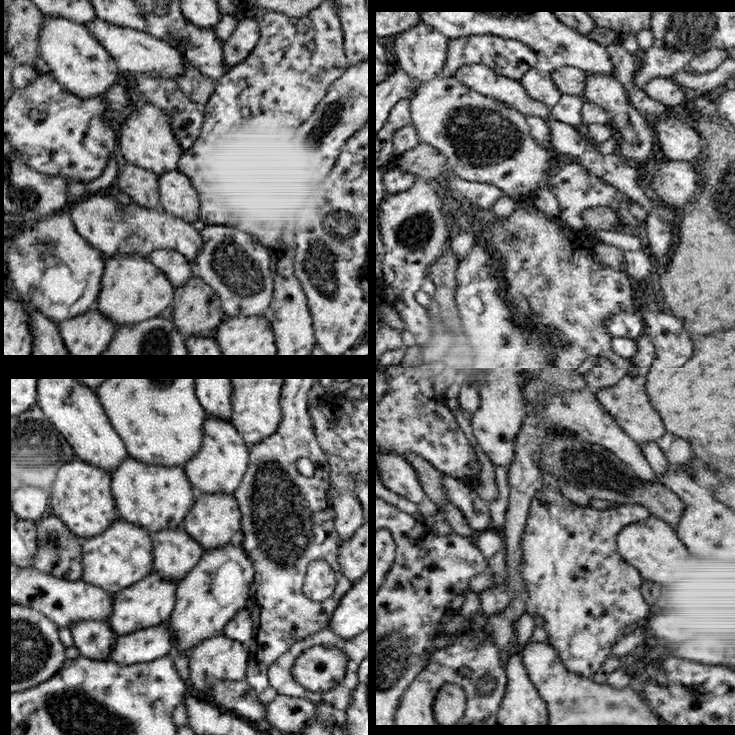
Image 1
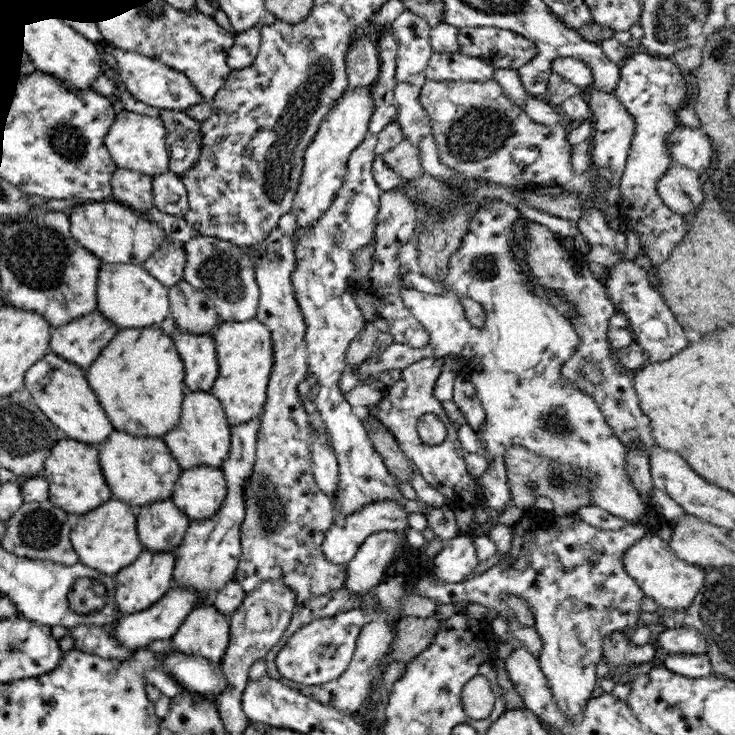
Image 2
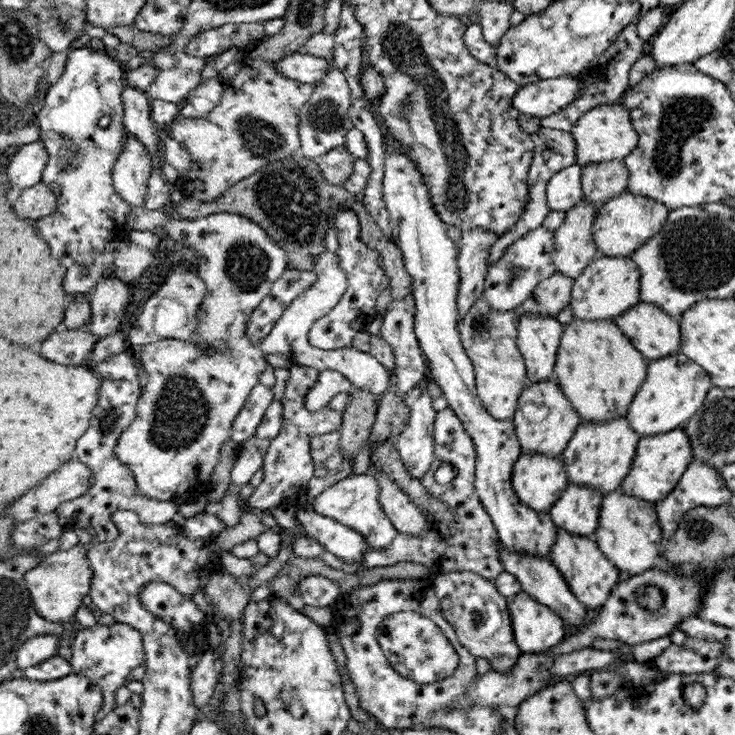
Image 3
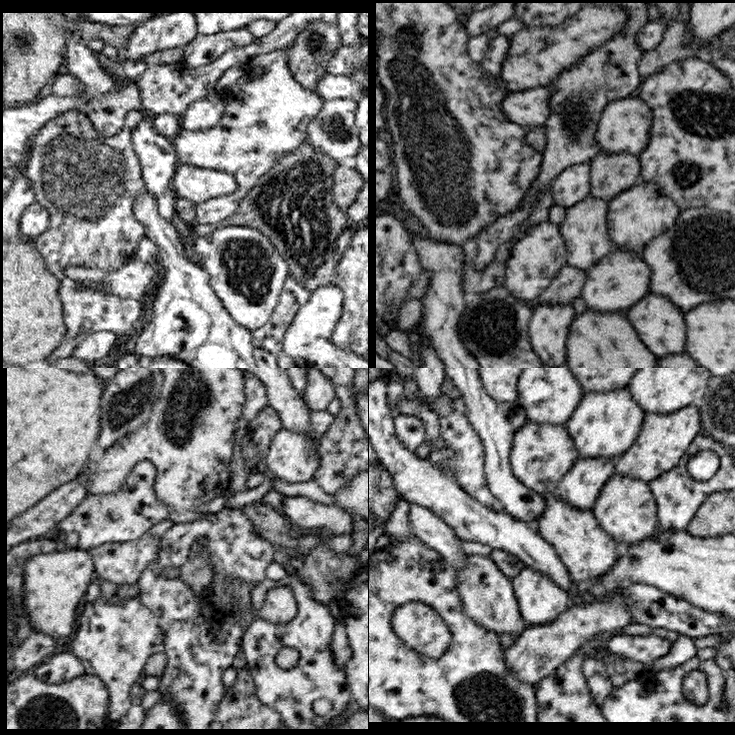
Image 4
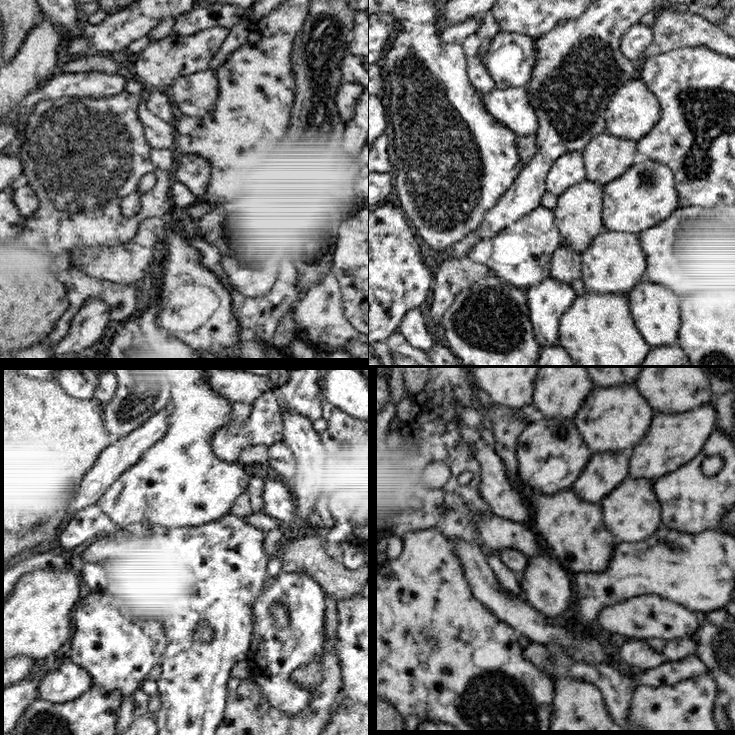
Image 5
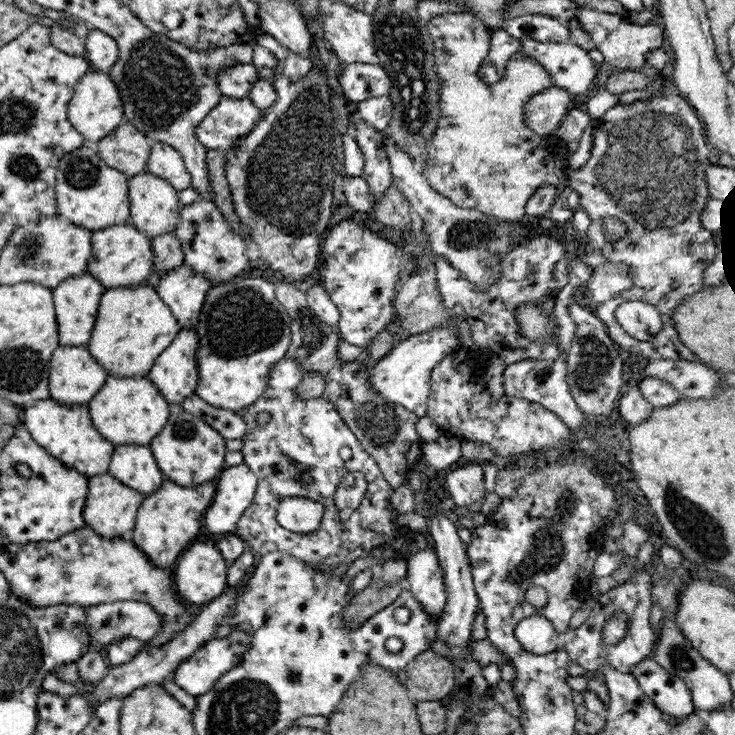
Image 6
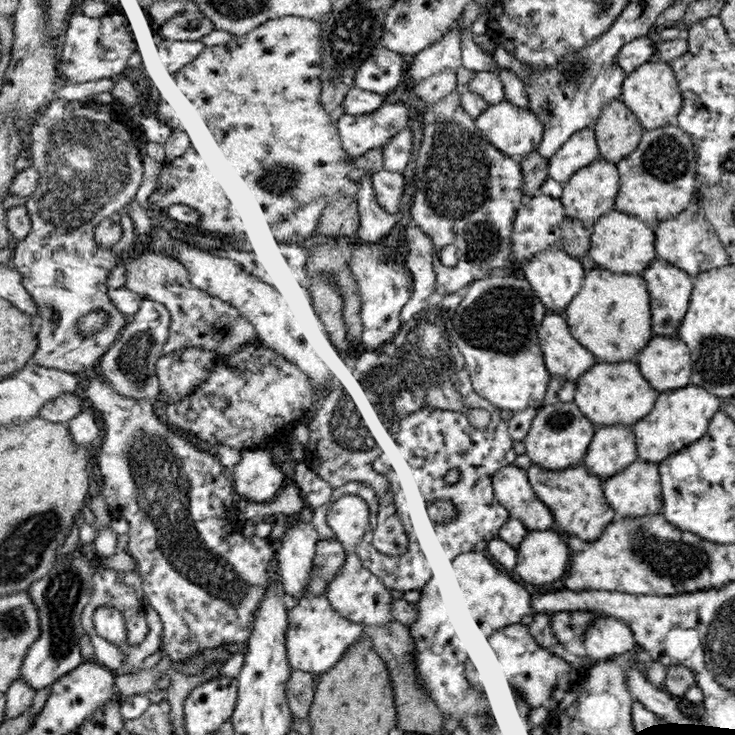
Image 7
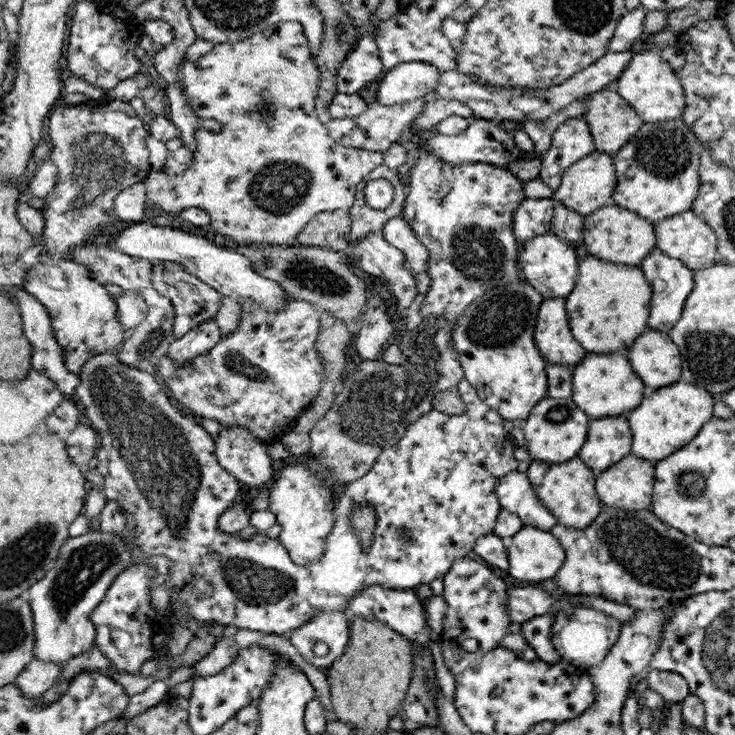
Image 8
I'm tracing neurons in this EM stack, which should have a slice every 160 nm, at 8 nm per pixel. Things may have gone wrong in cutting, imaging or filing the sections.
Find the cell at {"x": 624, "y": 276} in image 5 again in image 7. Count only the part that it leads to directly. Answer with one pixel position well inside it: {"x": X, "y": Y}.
{"x": 621, "y": 243}

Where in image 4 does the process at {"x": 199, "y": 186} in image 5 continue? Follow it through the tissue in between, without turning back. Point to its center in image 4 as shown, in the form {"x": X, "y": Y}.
{"x": 199, "y": 185}

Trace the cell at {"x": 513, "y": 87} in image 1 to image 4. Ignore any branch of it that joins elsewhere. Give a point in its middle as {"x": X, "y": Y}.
{"x": 333, "y": 86}

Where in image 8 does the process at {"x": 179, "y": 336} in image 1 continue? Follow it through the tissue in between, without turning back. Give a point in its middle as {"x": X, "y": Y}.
{"x": 611, "y": 307}

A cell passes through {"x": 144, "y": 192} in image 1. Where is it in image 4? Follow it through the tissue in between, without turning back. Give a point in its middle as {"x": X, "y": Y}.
{"x": 612, "y": 173}

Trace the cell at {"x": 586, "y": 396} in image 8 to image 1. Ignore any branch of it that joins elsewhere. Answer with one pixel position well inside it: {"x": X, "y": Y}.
{"x": 154, "y": 498}

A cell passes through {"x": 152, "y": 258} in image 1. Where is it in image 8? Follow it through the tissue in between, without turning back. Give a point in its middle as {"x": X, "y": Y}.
{"x": 589, "y": 184}

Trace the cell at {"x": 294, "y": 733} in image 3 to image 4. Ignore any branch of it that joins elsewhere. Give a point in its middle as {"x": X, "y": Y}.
{"x": 292, "y": 692}

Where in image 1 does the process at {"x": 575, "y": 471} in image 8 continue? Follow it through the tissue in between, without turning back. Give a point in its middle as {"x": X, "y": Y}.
{"x": 148, "y": 603}

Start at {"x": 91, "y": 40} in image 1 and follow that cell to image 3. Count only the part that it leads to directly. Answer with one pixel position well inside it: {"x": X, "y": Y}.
{"x": 696, "y": 29}

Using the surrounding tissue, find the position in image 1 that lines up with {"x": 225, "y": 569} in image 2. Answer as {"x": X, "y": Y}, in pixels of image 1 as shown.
{"x": 235, "y": 580}

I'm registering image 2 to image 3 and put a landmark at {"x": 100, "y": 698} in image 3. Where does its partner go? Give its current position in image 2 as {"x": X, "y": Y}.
{"x": 634, "y": 698}

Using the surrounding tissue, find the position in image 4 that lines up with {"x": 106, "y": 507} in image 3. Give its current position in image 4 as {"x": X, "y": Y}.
{"x": 113, "y": 501}

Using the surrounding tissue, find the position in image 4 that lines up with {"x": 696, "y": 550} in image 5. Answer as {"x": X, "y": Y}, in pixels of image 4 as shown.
{"x": 688, "y": 541}

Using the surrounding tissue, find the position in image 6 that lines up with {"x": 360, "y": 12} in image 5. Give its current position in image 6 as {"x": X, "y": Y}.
{"x": 374, "y": 22}

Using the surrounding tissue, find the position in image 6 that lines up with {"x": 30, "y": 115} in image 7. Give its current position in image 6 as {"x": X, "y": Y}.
{"x": 700, "y": 113}

